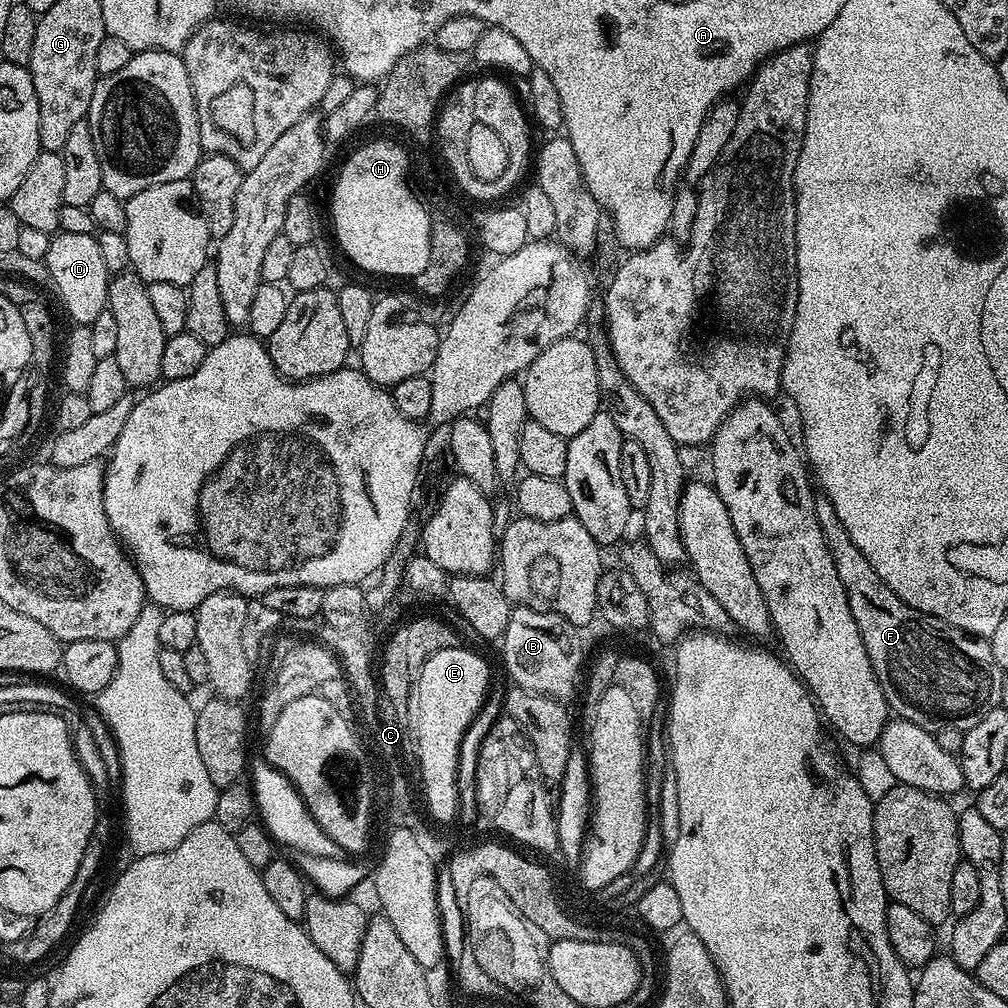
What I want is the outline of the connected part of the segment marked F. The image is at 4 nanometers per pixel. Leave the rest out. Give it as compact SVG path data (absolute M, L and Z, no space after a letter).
M823 494L816 496L816 513L818 514L818 526L826 538L826 546L830 550L830 558L834 558L834 570L838 570L838 578L842 578L842 586L848 595L850 614L854 618L854 622L858 622L858 630L862 634L862 642L866 646L866 654L870 654L870 666L874 666L874 674L878 678L878 686L882 686L882 694L886 698L889 709L897 717L912 720L916 724L925 726L949 724L950 726L958 726L966 730L970 726L974 726L974 722L981 720L990 710L1001 707L1000 699L1002 698L1002 686L1006 682L1006 672L1005 669L998 666L998 662L994 662L994 650L990 650L988 639L983 636L971 636L969 632L964 632L961 628L955 628L944 620L922 614L918 610L911 608L906 602L902 602L898 598L898 594L894 594L894 590L890 590L890 586L886 586L886 582L882 582L882 578L878 578L874 566L870 566L870 562L866 562L866 554L862 554L862 550L858 550L858 546L854 546L854 538L850 538L850 534L846 534L846 528L842 526L842 522L838 522L838 514L834 510L832 503L828 501L827 496Z

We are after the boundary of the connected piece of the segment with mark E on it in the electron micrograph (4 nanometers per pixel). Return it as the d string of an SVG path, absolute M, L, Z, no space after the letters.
M457 646L438 650L428 659L428 669L420 676L420 685L413 691L413 717L418 726L421 743L422 778L420 784L424 788L424 800L428 803L428 812L436 820L457 819L460 804L460 790L457 784L456 767L458 766L459 746L466 734L467 727L478 714L488 694L490 675L488 664L476 652Z

